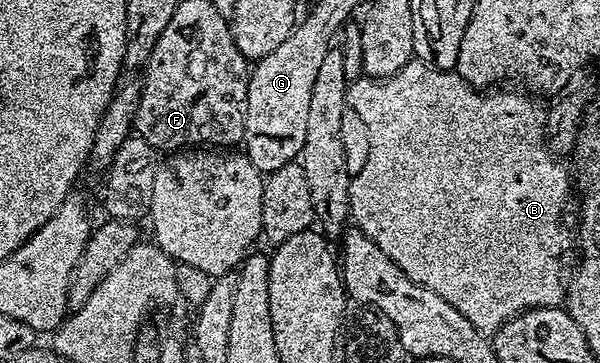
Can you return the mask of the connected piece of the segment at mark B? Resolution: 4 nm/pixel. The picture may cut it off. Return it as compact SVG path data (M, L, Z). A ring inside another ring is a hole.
M411 61L407 65L403 65L403 69L399 69L399 73L395 73L390 79L362 77L352 80L345 94L345 102L348 110L359 113L363 125L367 125L367 142L370 146L367 149L367 165L363 165L363 169L359 169L359 173L352 176L349 181L349 213L352 222L355 224L356 230L362 231L368 239L375 241L375 245L379 245L379 249L383 249L383 253L387 253L387 257L391 257L391 261L395 261L395 265L399 265L399 269L403 269L403 273L412 283L418 283L431 289L431 293L439 293L439 297L443 297L443 301L447 301L447 305L459 309L459 313L463 313L463 317L467 317L467 321L471 321L471 325L475 325L475 329L479 329L487 337L492 336L493 332L499 330L514 315L520 315L522 311L527 311L530 307L562 306L567 283L563 275L561 279L561 262L564 261L565 254L569 251L569 231L565 228L565 223L561 218L565 215L565 202L569 199L569 187L571 191L571 171L557 166L555 163L550 163L550 159L546 157L542 147L537 147L537 127L533 127L533 115L525 115L525 119L521 119L521 99L516 98L511 89L509 89L509 103L505 103L505 89L493 89L488 93L482 93L480 90L470 87L467 80L460 79L456 70L437 71L434 67L428 67L420 61Z

